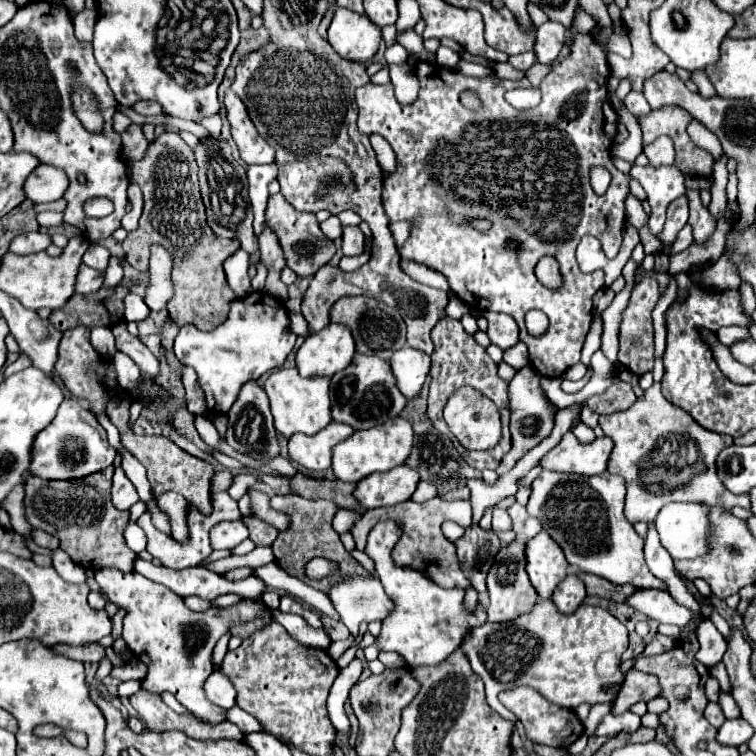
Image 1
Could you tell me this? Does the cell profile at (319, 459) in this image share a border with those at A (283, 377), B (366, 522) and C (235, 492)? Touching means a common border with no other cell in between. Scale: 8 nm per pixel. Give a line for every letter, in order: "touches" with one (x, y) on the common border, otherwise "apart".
A: touches (310, 434)
B: apart
C: apart

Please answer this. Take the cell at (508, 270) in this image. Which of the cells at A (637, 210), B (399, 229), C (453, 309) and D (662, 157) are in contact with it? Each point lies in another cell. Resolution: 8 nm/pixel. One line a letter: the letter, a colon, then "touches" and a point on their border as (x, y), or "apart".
A: touches (625, 207)
B: touches (409, 231)
C: touches (463, 301)
D: touches (660, 165)

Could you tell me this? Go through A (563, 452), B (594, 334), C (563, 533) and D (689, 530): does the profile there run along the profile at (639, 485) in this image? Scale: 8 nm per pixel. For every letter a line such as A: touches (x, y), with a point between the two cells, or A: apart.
A: touches (611, 449)
B: apart
C: touches (624, 496)
D: touches (680, 503)

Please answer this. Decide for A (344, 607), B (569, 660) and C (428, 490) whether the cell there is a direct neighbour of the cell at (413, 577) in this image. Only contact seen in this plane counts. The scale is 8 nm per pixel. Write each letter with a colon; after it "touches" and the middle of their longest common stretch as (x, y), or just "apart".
A: touches (386, 593)
B: touches (469, 631)
C: apart

